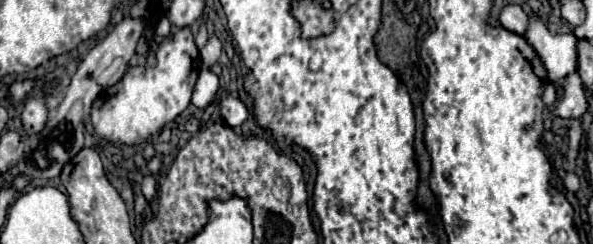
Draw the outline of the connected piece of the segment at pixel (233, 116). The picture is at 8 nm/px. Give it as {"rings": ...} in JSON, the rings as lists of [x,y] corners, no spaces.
{"rings":[[[227,96],[225,100],[219,102],[219,108],[221,108],[221,116],[223,120],[229,124],[229,126],[241,126],[249,116],[249,108],[245,106],[245,102],[241,98],[235,98],[235,96]]]}

